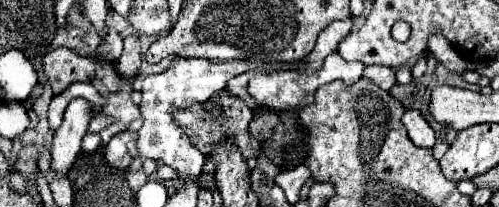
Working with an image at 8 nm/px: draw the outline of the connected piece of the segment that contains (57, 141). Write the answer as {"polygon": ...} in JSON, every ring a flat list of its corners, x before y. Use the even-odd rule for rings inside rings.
{"polygon":[[74,98,66,112,64,122,56,130,52,142,52,170,58,174,66,174,80,152,80,142,88,130,88,122,92,120,90,102,84,98]]}

